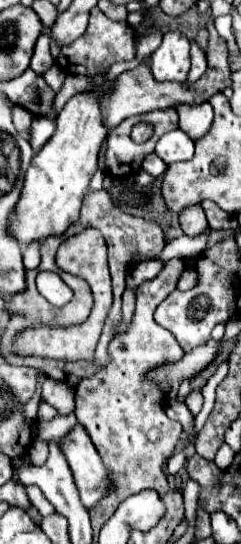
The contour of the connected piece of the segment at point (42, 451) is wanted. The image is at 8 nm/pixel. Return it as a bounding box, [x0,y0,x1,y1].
[29,440,49,466]

